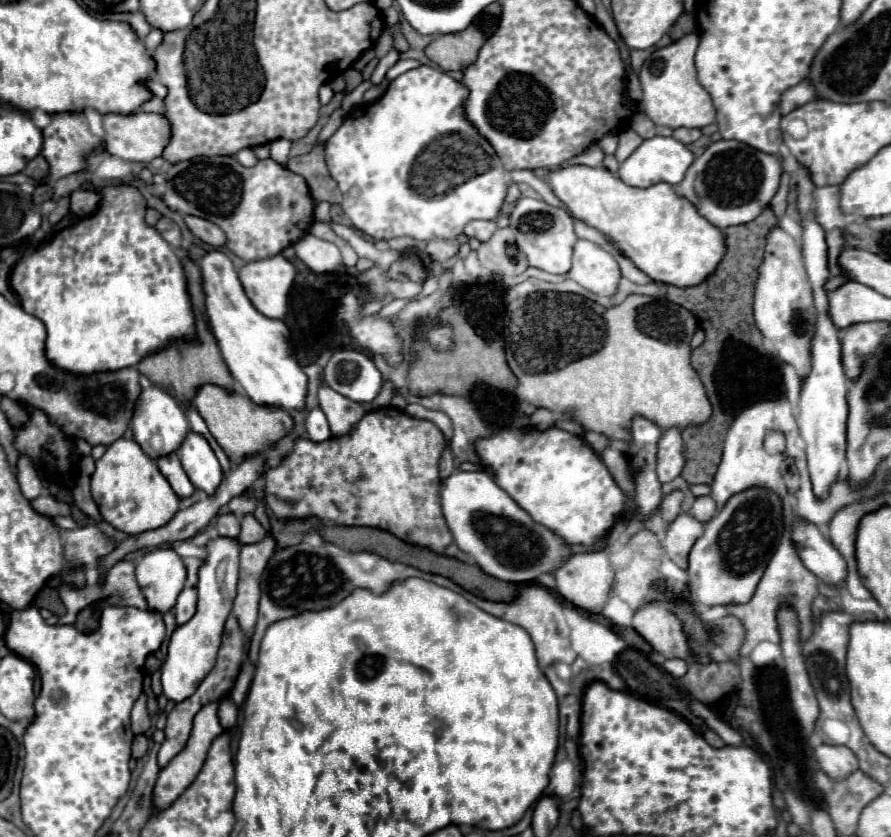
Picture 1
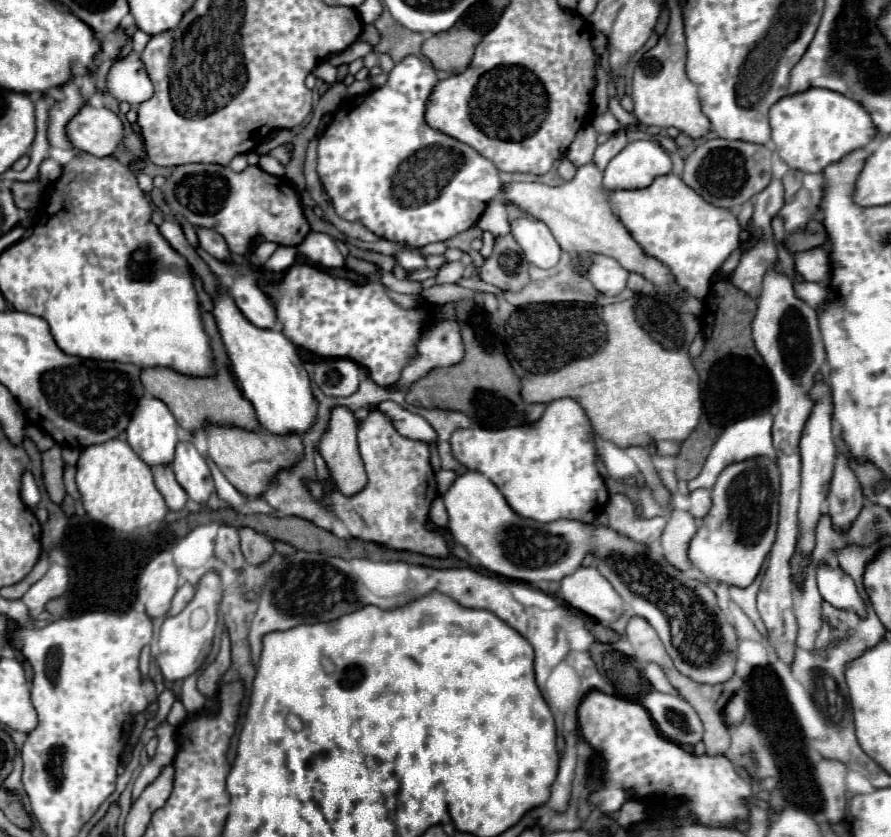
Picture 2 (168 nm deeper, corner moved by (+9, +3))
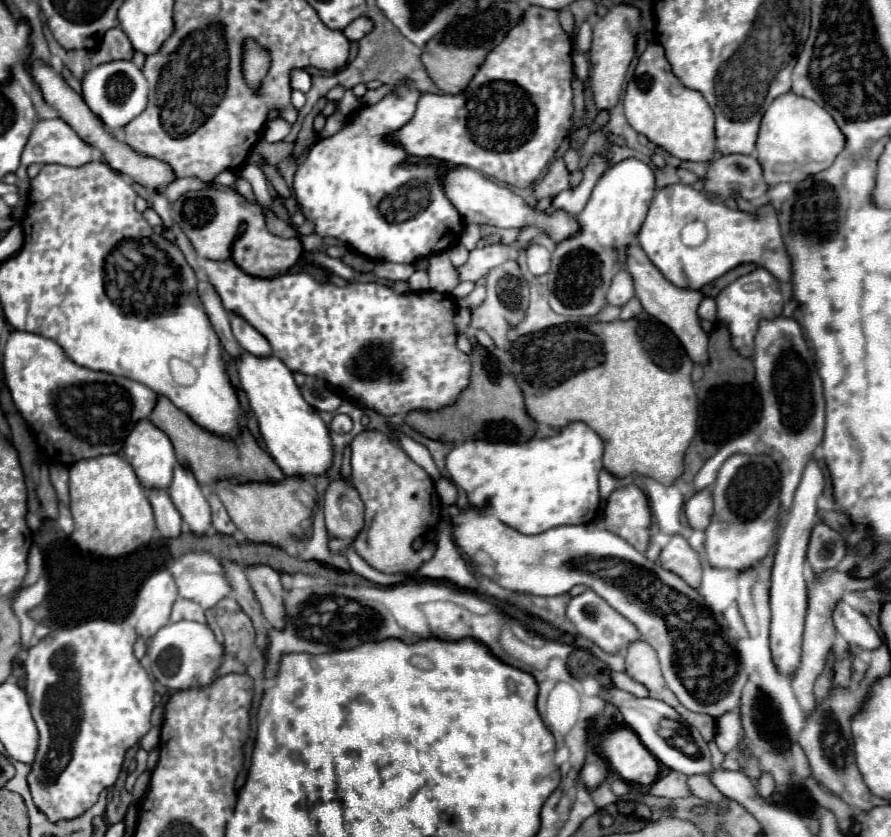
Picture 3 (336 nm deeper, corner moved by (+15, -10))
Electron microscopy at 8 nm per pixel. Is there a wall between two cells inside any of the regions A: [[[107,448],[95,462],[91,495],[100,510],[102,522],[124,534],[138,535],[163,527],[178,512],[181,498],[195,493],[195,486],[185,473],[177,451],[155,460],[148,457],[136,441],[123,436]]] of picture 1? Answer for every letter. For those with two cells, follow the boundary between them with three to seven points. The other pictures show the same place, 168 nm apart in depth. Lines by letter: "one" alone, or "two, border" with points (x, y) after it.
A: two, border (156, 460), (157, 469), (180, 498)

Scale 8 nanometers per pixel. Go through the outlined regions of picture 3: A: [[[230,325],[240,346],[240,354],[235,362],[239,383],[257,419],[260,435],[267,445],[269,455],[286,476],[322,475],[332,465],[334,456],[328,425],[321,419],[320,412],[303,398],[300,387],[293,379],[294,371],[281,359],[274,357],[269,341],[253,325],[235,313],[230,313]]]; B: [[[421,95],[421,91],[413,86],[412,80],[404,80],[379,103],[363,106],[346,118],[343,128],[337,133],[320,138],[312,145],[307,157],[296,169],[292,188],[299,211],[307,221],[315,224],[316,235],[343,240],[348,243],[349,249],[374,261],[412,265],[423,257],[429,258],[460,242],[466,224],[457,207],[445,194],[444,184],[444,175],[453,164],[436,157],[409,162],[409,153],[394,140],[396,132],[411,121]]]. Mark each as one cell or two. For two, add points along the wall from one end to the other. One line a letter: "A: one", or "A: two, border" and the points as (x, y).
A: two, border (240, 350), (244, 349), (258, 356), (272, 354)
B: one

